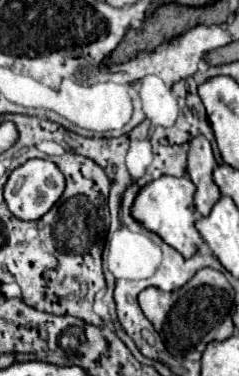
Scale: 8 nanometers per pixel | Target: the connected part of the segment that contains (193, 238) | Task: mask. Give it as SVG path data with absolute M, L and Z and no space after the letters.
M163 175L159 179L147 183L139 191L139 195L131 207L131 213L137 221L141 221L149 231L157 233L165 243L169 243L173 249L177 249L183 257L191 257L203 245L203 237L195 227L197 215L195 215L193 197L195 197L195 185L189 177Z

